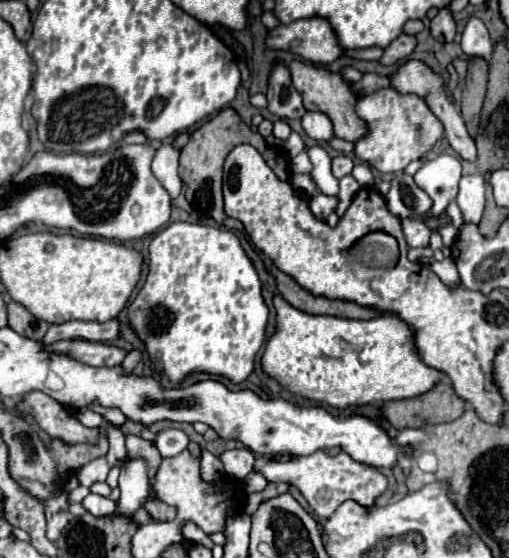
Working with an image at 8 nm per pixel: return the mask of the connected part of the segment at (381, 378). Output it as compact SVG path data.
M281 296L273 298L277 308L277 330L265 346L263 370L271 374L289 392L305 396L315 402L325 402L335 408L347 408L355 404L381 404L389 400L415 398L429 392L435 382L441 382L447 374L433 370L421 362L415 346L415 330L399 316L379 316L371 320L345 320L337 316L311 316L289 306Z

